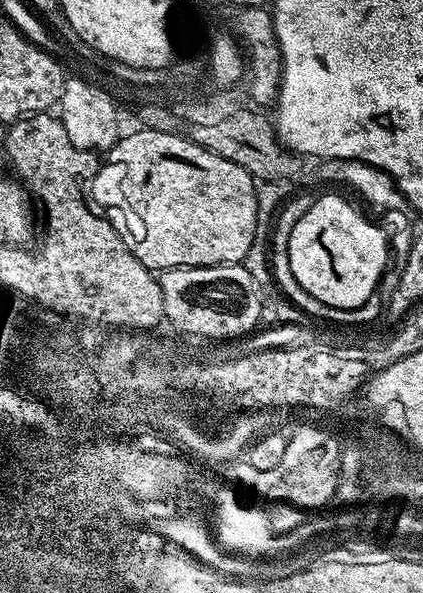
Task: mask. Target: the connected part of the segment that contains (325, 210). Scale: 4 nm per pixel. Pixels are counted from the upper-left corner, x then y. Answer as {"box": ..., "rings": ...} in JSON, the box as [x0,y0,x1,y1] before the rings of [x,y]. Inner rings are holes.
{"box":[289,194,391,309],"rings":[[[325,194],[318,197],[299,216],[299,224],[291,228],[291,240],[289,241],[289,259],[291,260],[291,272],[295,280],[315,300],[327,304],[331,308],[357,309],[378,289],[377,281],[385,270],[385,265],[391,262],[391,247],[385,243],[385,234],[373,222],[368,222],[351,203],[337,194]]]}

